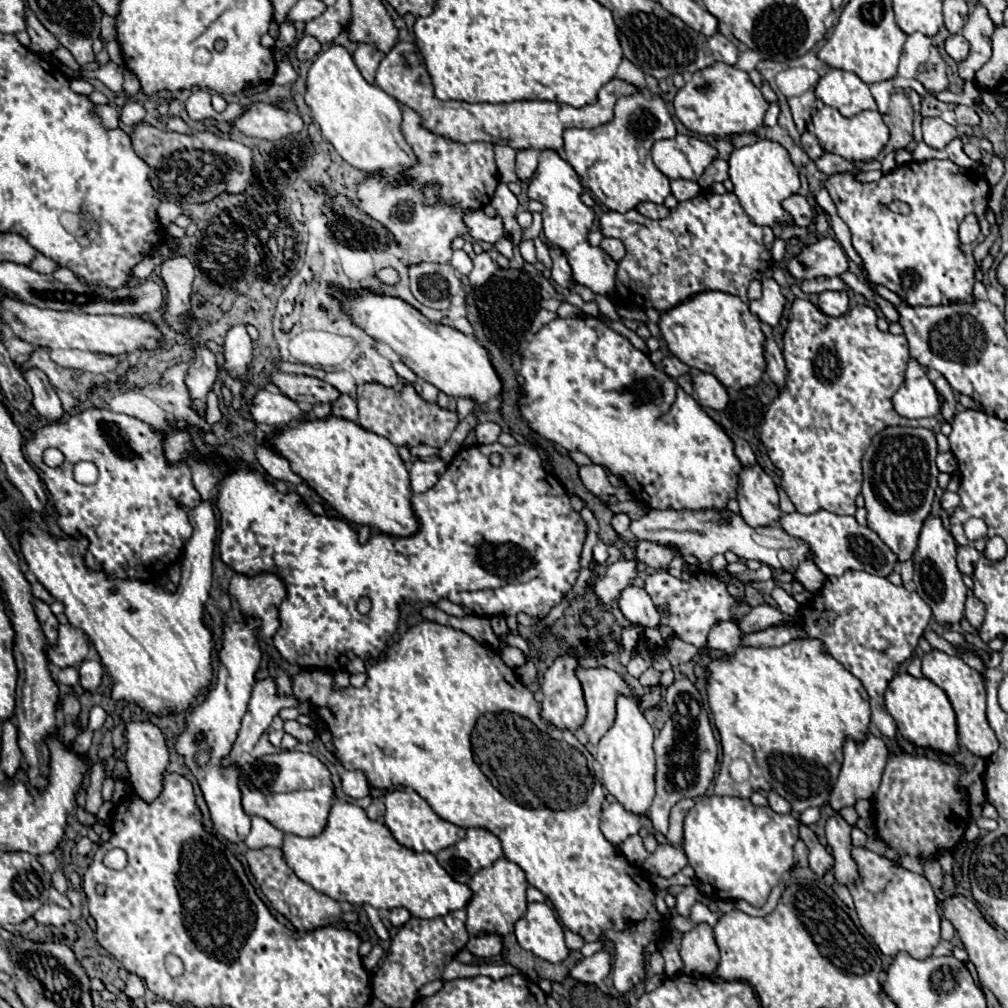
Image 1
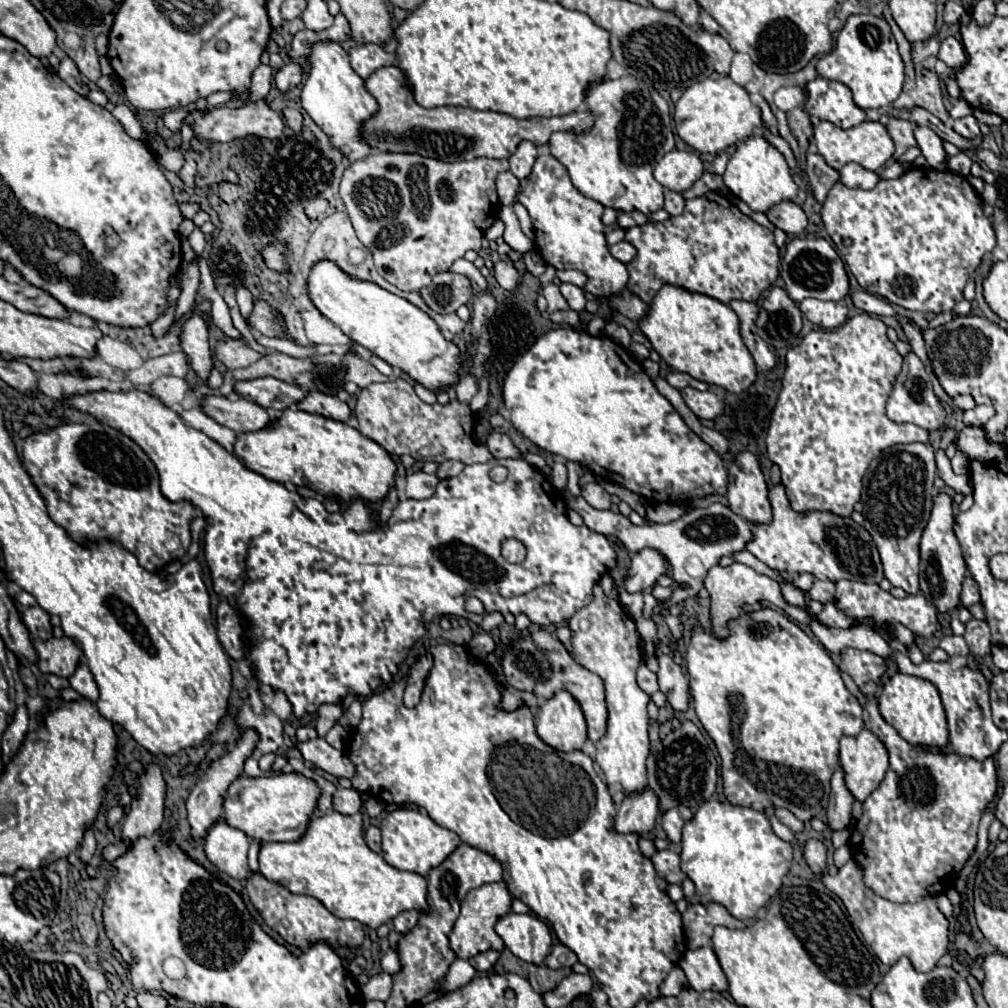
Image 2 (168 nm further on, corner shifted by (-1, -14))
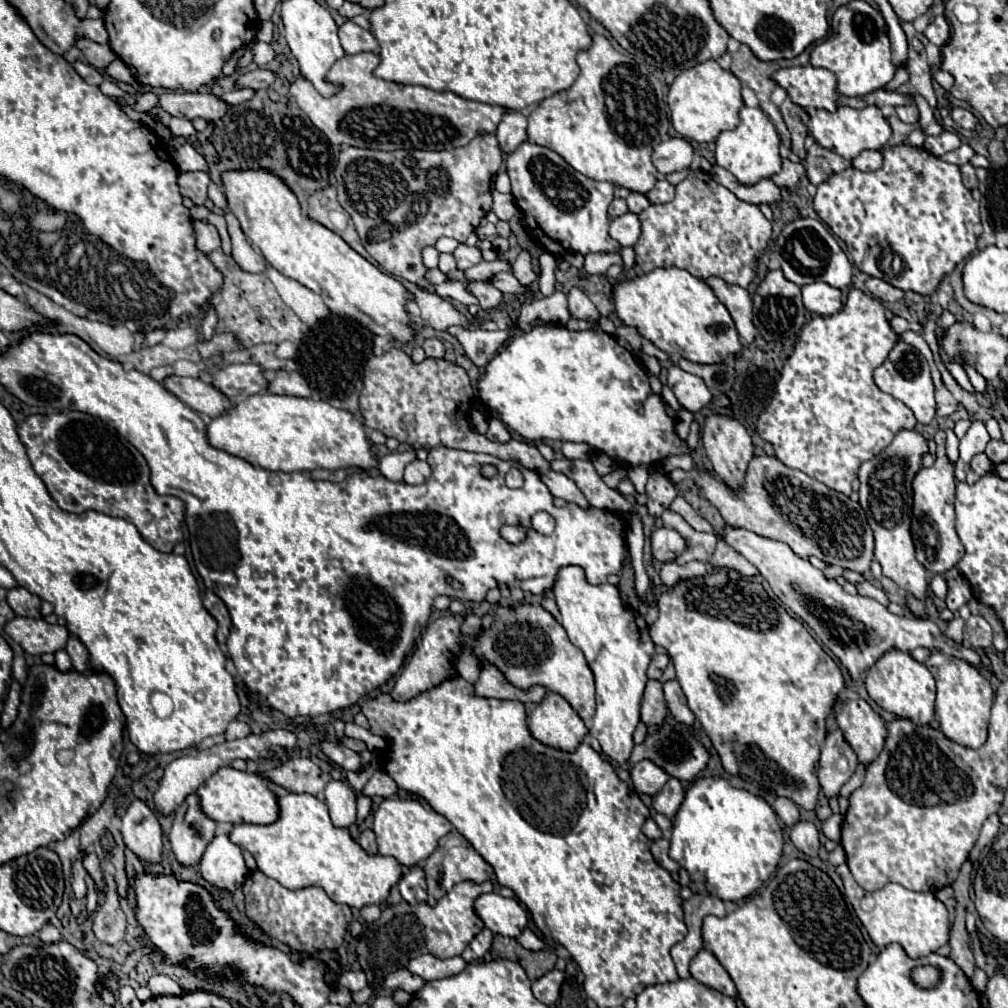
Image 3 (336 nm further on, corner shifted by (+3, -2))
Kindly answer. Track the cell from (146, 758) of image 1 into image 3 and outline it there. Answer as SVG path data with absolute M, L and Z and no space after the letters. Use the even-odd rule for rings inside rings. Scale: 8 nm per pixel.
M133 801L123 813L121 821L123 841L141 859L141 863L161 863L163 833L157 815L143 801Z

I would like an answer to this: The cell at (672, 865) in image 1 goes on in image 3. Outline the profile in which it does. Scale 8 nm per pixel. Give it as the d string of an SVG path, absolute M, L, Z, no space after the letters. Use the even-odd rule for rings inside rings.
M665 837L653 841L651 853L653 853L655 861L657 861L661 867L665 867L667 871L671 871L671 873L677 873L677 871L679 871L679 865L669 857L669 841L667 841Z

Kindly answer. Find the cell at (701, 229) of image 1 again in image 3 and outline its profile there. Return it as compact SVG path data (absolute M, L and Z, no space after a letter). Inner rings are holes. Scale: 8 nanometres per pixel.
M691 171L687 179L683 179L675 187L675 199L663 205L649 205L639 213L639 221L643 233L635 243L635 263L643 273L649 273L657 267L677 267L685 269L699 279L707 279L709 275L717 275L727 283L747 287L755 277L757 259L769 247L771 241L771 221L765 219L761 209L753 203L745 203L737 199L731 191L721 187L709 175L701 175Z

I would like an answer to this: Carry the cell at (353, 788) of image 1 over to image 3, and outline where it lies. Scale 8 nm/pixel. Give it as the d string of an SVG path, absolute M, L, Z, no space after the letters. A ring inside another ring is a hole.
M331 781L325 787L325 803L335 827L351 827L355 823L355 795L343 781Z

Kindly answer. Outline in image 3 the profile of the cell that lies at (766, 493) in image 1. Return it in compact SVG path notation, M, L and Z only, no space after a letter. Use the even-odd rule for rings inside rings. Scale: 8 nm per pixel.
M709 415L709 417L705 417L701 441L703 441L709 461L713 463L713 471L717 473L717 477L721 477L729 487L739 489L747 463L753 457L753 443L751 443L751 437L749 437L745 425L727 415Z

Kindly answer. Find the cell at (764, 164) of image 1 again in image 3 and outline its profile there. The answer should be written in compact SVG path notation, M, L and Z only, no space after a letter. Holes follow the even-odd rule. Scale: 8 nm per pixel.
M743 105L739 111L739 119L741 119L741 123L733 131L723 131L717 137L715 159L717 159L717 165L731 171L739 179L739 183L753 185L753 183L781 171L779 135L777 135L777 129L773 127L771 119L767 117L767 113L761 111L761 107Z

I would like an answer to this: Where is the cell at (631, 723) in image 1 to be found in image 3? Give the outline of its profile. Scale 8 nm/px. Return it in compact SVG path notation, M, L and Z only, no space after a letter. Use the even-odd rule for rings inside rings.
M577 565L561 567L553 593L569 641L583 651L589 669L595 675L597 713L593 717L591 735L601 743L607 757L625 763L633 751L633 731L639 723L647 667L655 653L655 645L649 639L649 617L629 611L615 585L591 585L585 579L585 571Z

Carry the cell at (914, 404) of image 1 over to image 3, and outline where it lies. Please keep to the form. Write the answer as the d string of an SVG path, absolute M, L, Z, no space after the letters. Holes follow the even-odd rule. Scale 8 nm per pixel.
M897 341L895 347L891 349L889 357L885 359L885 363L881 367L877 367L873 371L873 379L875 379L875 385L893 395L895 399L903 401L911 411L913 415L917 417L919 423L931 423L933 417L935 417L935 395L933 395L933 381L931 381L931 373L929 373L929 363L927 359L921 355L919 349L915 349L913 345L907 345L905 341Z

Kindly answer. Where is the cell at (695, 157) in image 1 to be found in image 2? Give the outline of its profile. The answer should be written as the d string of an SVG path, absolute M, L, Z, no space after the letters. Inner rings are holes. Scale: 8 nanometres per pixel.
M673 149L653 169L653 177L671 191L687 191L703 175L703 163L695 153Z

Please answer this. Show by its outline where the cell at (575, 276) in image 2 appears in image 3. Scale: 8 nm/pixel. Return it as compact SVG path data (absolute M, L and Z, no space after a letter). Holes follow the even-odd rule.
M589 253L585 257L585 271L591 273L591 275L601 275L601 273L607 271L607 265L613 264L623 266L621 255L615 255L615 253Z

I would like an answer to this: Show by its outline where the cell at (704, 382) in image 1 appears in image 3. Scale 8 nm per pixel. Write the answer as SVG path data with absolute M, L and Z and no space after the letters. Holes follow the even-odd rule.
M671 365L669 367L669 373L667 373L667 385L671 387L671 391L675 393L677 401L689 409L689 411L699 411L703 409L709 401L711 401L711 393L707 389L707 385L703 383L701 377L697 375L691 375L687 371L683 371L681 367L677 365Z

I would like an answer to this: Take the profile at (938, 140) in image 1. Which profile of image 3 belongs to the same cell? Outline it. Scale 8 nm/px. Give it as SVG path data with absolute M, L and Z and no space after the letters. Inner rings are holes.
M901 105L901 107L895 107L895 113L901 121L905 123L917 123L919 121L919 111L915 105Z

